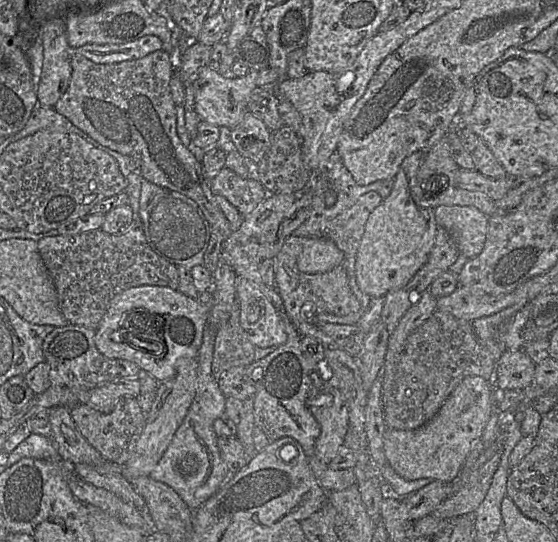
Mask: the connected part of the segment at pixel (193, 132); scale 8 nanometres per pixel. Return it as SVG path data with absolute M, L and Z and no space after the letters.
M184 85L185 99L182 106L177 109L177 128L180 139L195 155L198 161L202 163L202 159L206 150L194 144L197 135L200 117L194 108L194 87L193 85Z

